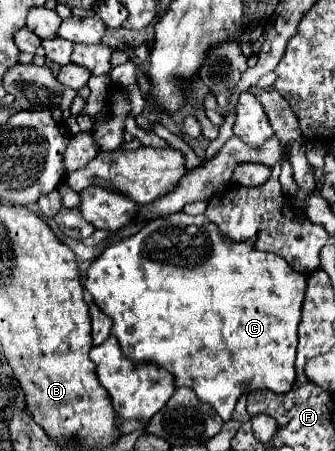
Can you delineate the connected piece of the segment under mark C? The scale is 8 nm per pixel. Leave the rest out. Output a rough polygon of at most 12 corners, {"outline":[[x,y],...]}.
{"outline":[[204,215],[88,267],[128,359],[224,421],[294,383],[306,275]]}

